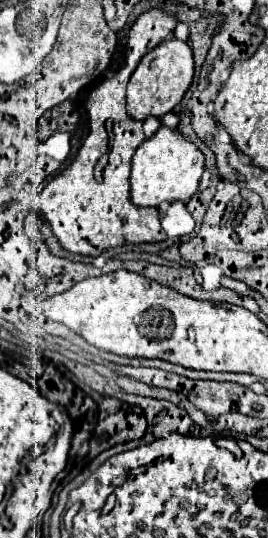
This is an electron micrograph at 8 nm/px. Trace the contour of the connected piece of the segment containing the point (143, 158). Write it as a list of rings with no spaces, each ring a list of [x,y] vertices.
[[[162,125],[150,139],[146,139],[132,157],[132,175],[130,175],[130,197],[138,207],[158,207],[168,201],[188,201],[196,191],[204,171],[204,153],[188,141],[178,129]]]

